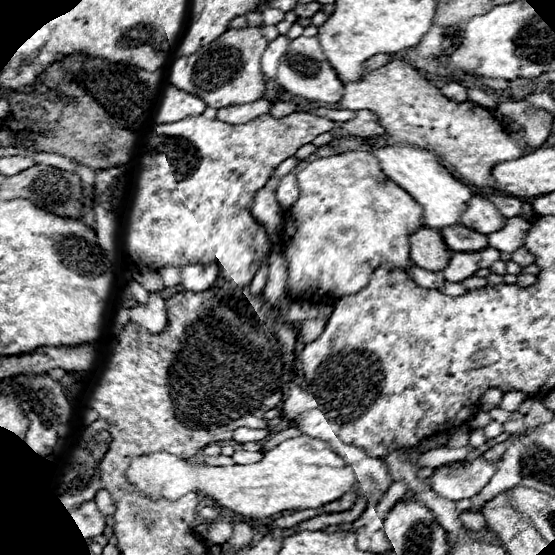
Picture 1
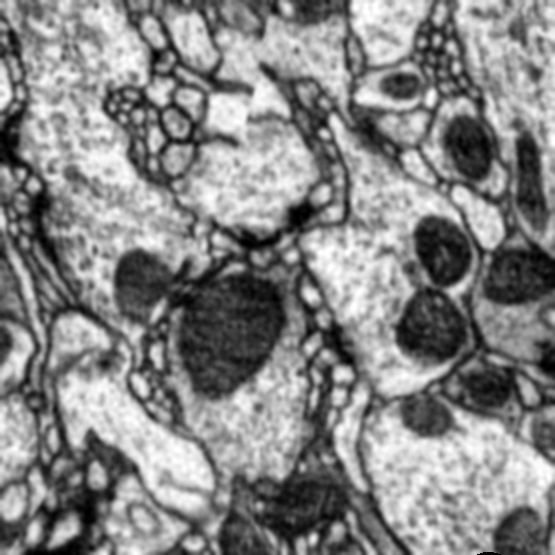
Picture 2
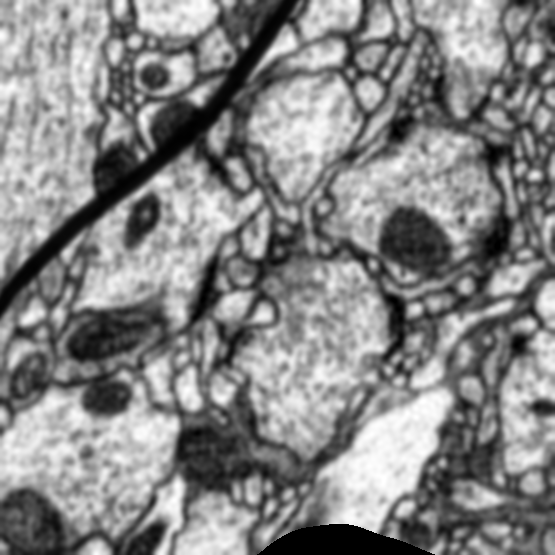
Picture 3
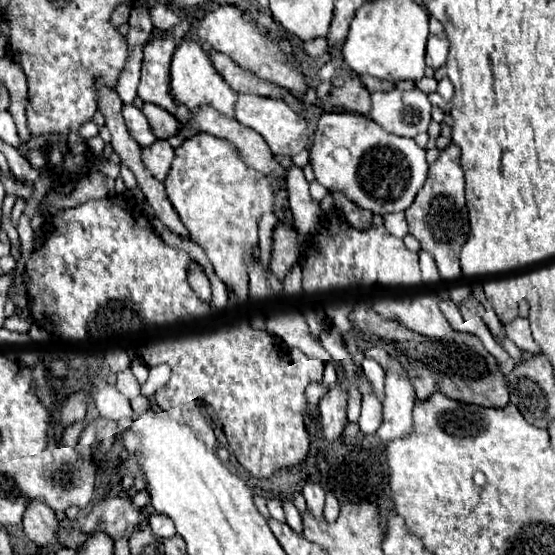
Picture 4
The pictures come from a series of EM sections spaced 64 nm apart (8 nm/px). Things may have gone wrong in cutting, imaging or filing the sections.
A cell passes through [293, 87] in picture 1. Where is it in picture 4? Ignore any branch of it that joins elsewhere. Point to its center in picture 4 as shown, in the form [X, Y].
[405, 114]

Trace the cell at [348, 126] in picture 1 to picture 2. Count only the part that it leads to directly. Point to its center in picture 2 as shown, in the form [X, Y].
[306, 93]

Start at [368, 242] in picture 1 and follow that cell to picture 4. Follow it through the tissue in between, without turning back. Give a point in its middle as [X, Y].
[221, 198]

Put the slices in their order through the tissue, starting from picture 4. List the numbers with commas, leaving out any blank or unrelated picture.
4, 3, 2, 1

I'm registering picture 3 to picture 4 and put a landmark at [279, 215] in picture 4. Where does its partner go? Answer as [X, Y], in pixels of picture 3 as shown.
[247, 146]

